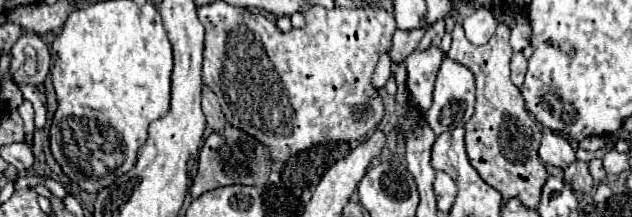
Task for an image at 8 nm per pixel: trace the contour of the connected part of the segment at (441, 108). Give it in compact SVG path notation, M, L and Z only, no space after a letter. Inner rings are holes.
M445 57L441 63L441 71L437 73L433 103L425 113L429 127L435 131L435 135L441 135L457 125L463 127L473 115L473 105L475 105L473 73L467 67Z

